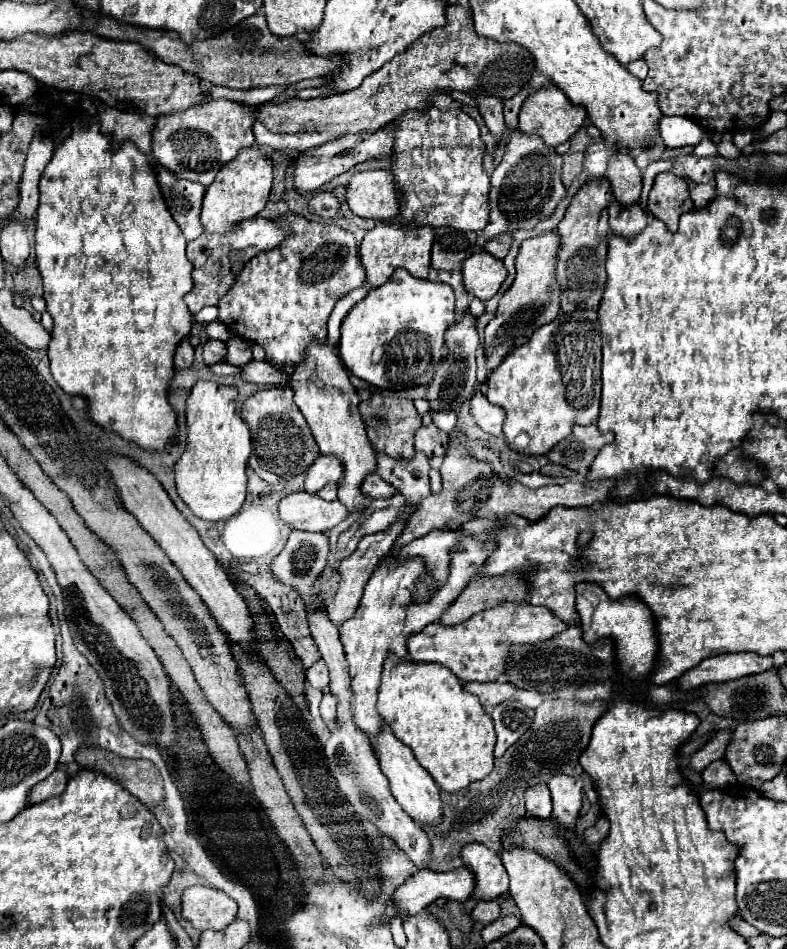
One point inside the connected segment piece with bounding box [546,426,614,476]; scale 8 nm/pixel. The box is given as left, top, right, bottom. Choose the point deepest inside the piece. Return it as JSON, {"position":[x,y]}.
{"position":[576,452]}

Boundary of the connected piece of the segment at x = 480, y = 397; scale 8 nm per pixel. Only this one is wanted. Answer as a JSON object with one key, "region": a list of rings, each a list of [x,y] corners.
{"region":[[[480,390],[470,398],[470,414],[484,432],[492,436],[502,436],[504,410],[498,410],[498,406],[486,402],[486,396]]]}

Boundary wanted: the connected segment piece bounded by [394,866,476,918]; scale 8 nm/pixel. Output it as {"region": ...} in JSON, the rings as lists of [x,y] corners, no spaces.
{"region":[[[456,868],[450,872],[418,870],[394,892],[394,902],[404,918],[406,914],[418,914],[430,906],[436,898],[452,898],[466,902],[474,894],[476,878],[470,868]]]}

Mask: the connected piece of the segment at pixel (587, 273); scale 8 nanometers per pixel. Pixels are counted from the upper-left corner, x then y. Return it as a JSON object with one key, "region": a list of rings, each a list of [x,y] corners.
{"region":[[[606,178],[590,180],[578,190],[572,204],[566,210],[564,220],[558,224],[556,234],[560,238],[560,250],[556,258],[556,282],[562,290],[560,306],[562,312],[572,310],[598,310],[604,282],[606,282],[606,236],[608,236],[608,204],[612,200],[612,190]]]}

